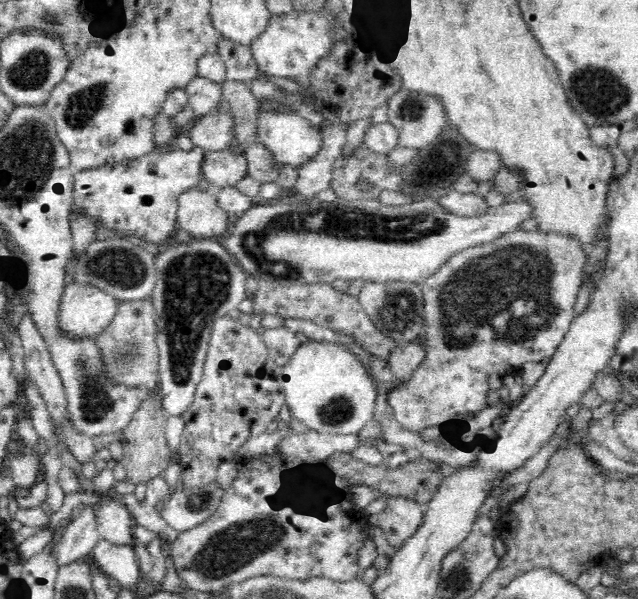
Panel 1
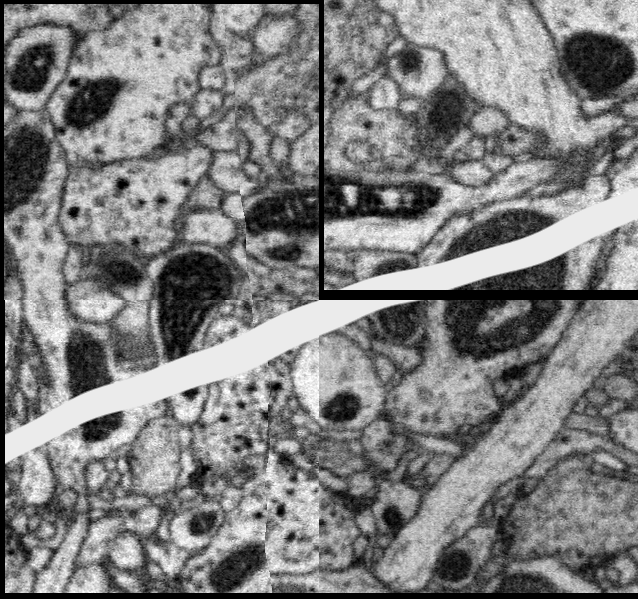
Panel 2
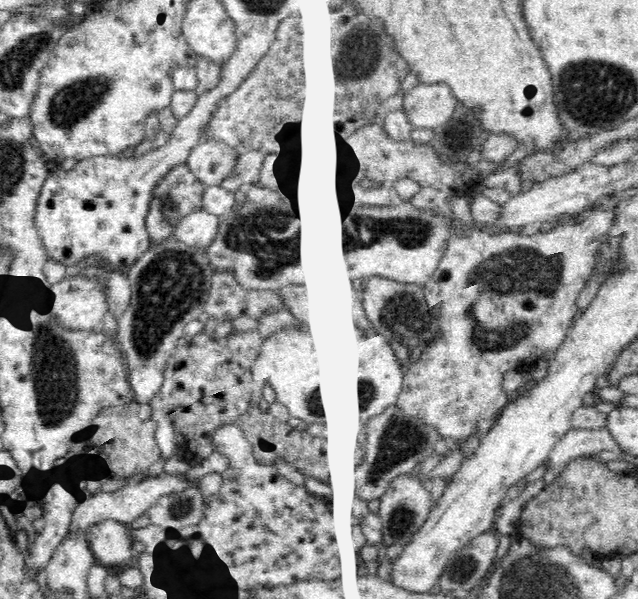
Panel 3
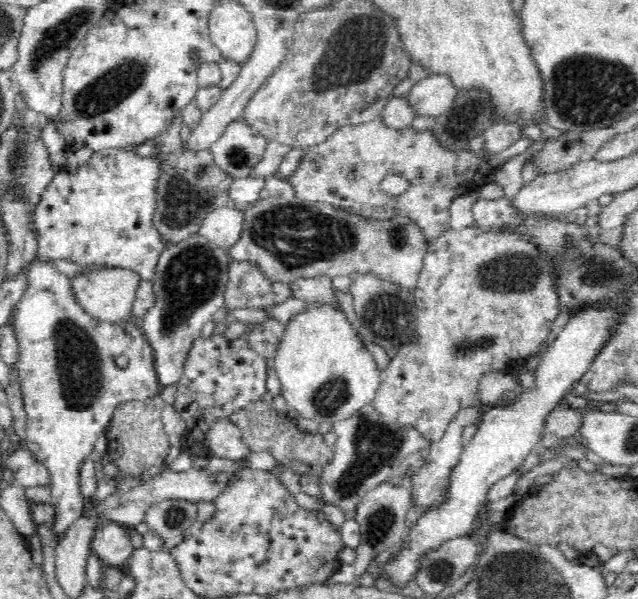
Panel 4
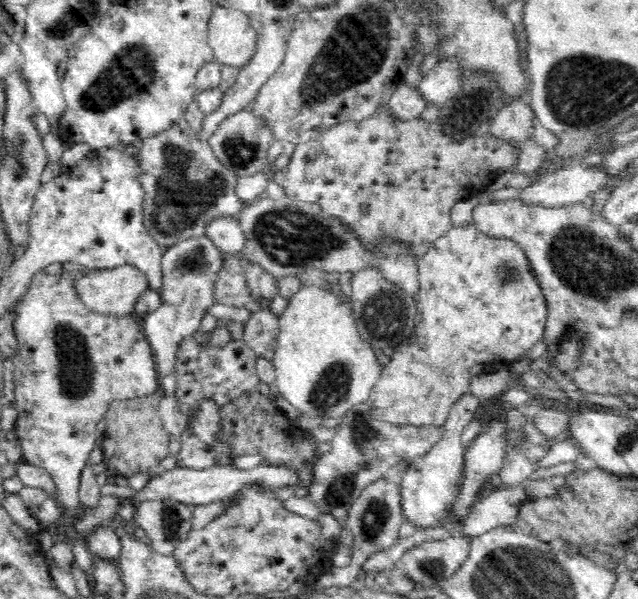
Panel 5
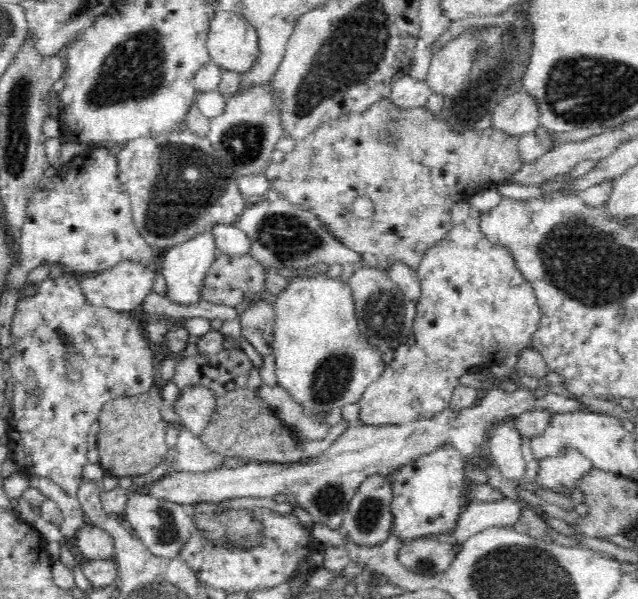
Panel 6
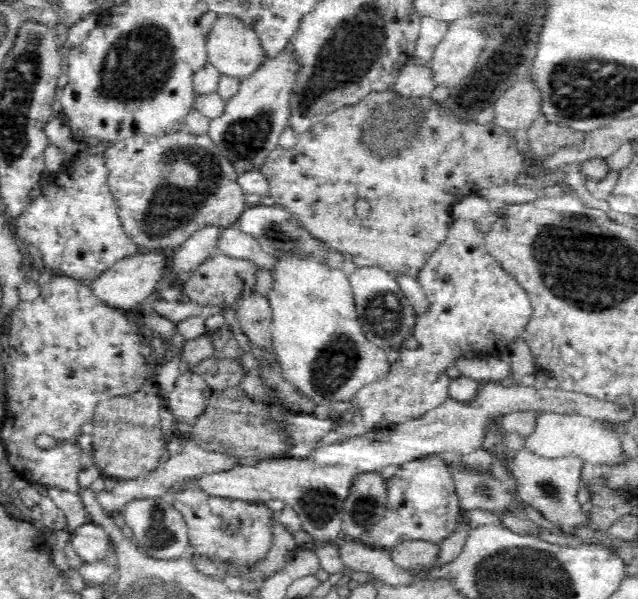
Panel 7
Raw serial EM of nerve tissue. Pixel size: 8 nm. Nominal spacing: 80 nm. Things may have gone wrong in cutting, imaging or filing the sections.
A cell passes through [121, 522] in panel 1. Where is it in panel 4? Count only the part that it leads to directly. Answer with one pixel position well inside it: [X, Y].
[111, 543]

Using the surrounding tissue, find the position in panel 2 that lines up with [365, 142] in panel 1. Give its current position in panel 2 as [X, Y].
[362, 105]

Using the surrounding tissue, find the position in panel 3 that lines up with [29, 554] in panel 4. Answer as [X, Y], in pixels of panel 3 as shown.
[23, 553]

